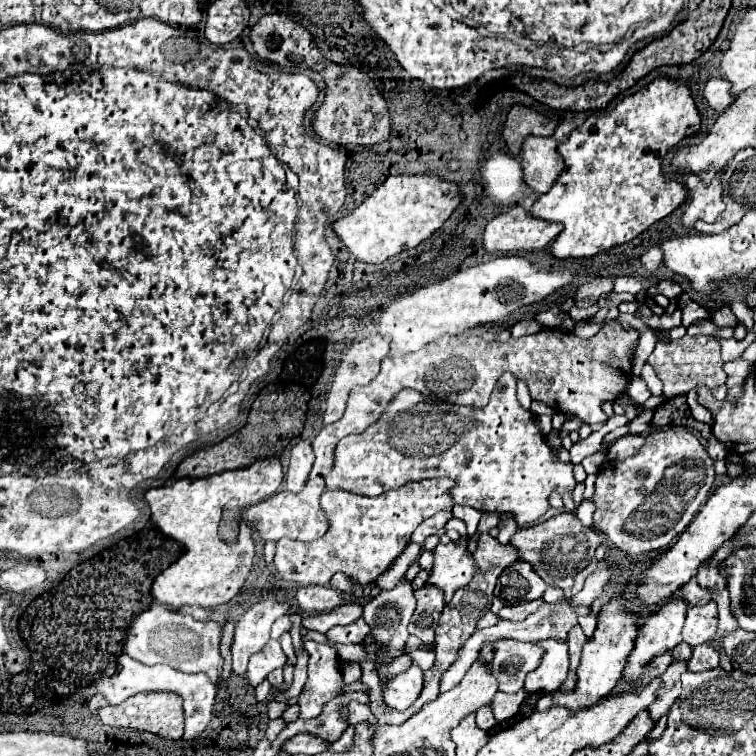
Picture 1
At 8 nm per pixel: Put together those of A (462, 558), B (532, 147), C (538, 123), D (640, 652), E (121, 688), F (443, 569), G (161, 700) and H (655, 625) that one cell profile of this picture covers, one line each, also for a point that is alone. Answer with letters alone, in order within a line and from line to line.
A F
B
C
D H
E
G

